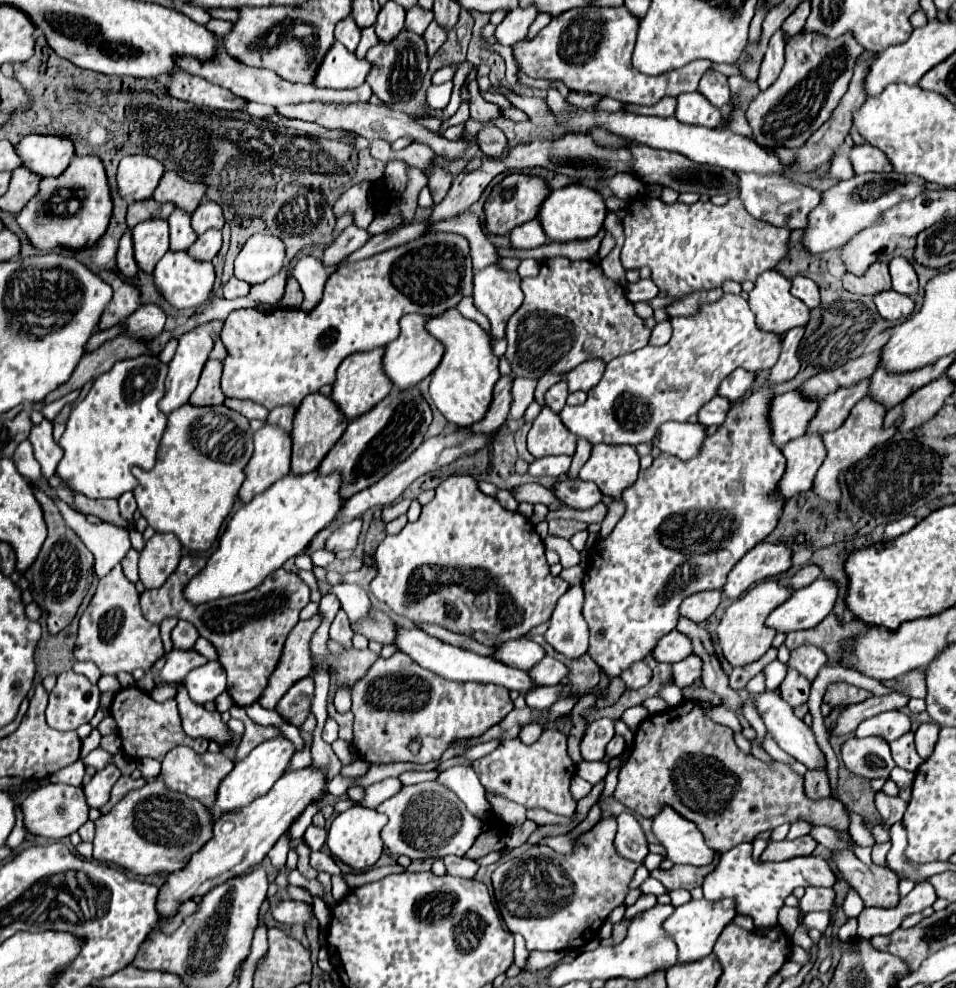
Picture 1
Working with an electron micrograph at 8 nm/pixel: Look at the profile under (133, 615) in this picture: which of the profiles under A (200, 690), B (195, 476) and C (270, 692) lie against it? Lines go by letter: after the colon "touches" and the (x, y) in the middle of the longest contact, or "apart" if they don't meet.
A: apart
B: apart
C: apart

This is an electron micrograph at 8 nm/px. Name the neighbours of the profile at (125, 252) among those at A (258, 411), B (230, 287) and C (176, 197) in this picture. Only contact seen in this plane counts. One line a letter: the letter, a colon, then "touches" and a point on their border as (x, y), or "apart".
A: apart
B: apart
C: apart

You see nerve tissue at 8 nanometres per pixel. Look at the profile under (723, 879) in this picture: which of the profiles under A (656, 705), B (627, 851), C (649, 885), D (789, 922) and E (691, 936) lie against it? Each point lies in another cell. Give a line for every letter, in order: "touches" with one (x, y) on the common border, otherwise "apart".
A: apart
B: apart
C: apart
D: touches (778, 913)
E: touches (723, 898)

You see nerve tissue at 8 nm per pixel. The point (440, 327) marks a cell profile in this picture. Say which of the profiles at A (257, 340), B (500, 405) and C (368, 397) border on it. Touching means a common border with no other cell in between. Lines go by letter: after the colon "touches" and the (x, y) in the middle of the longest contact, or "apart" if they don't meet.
A: touches (443, 312)
B: touches (489, 406)
C: apart

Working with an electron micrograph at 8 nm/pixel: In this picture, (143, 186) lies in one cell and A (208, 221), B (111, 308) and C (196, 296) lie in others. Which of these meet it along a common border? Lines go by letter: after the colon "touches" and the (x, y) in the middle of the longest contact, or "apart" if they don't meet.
A: apart
B: apart
C: apart

